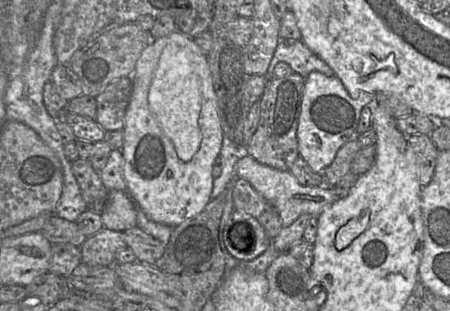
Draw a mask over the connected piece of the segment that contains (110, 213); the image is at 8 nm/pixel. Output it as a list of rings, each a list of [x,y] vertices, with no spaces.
[[[110,190],[100,216],[110,230],[125,232],[137,226],[136,204],[128,191]]]

